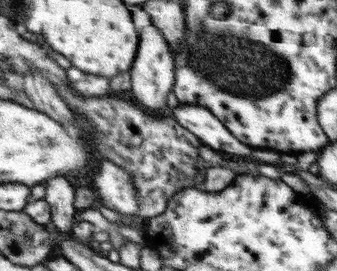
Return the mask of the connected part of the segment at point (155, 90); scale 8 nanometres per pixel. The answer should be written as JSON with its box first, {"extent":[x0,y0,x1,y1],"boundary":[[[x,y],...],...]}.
{"extent":[132,23,177,111],"boundary":[[[153,23],[150,27],[144,27],[144,31],[140,33],[140,57],[136,57],[136,65],[132,69],[132,91],[148,111],[162,111],[164,107],[168,107],[168,95],[175,88],[177,69],[168,43],[162,30]]]}

